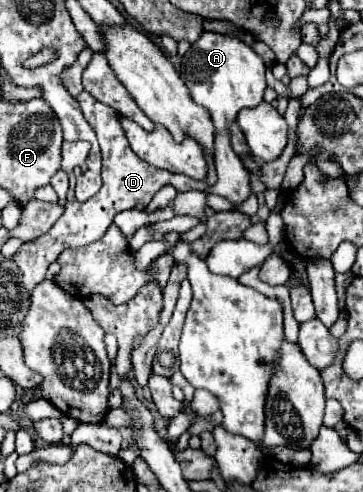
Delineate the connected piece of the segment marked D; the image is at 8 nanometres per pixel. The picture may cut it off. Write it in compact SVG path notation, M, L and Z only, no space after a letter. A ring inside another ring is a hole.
M86 90L78 94L78 104L82 108L82 114L86 118L86 122L90 124L90 128L96 132L98 142L100 142L100 152L102 152L102 190L92 196L88 202L78 202L74 196L74 184L72 184L72 172L68 172L68 166L62 166L62 170L68 174L70 178L70 190L68 190L68 204L64 214L58 218L58 222L40 238L22 244L18 256L16 256L16 266L22 272L22 284L28 290L28 294L32 294L34 286L38 282L46 280L46 270L48 264L54 262L58 258L58 254L64 248L78 248L78 246L86 246L90 242L96 242L104 236L106 228L112 224L112 218L122 212L122 210L130 210L136 204L148 204L152 200L152 196L162 188L162 186L174 186L176 192L188 192L188 190L208 190L210 186L214 186L214 178L216 178L216 170L212 164L212 154L202 148L204 158L208 162L208 176L204 180L194 180L190 176L184 174L174 174L170 170L160 170L160 168L152 168L148 166L142 158L138 158L132 148L128 146L128 140L124 136L124 130L118 122L118 114L112 112L110 106L98 102L96 98L92 98L92 94L88 94Z

